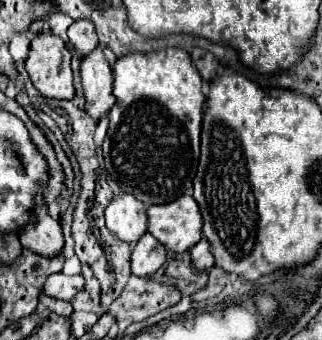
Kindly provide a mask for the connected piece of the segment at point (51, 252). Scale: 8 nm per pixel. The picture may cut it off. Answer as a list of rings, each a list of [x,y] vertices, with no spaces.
[[[37,196],[37,208],[33,212],[31,222],[25,228],[21,228],[19,240],[21,240],[23,248],[27,248],[39,256],[53,258],[53,256],[61,254],[61,250],[63,250],[61,224],[47,214],[47,206],[41,196]]]

